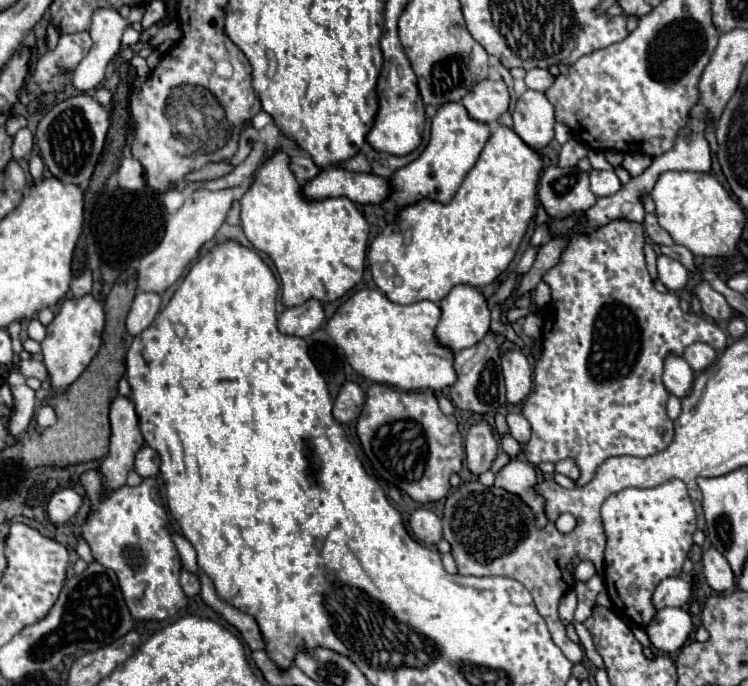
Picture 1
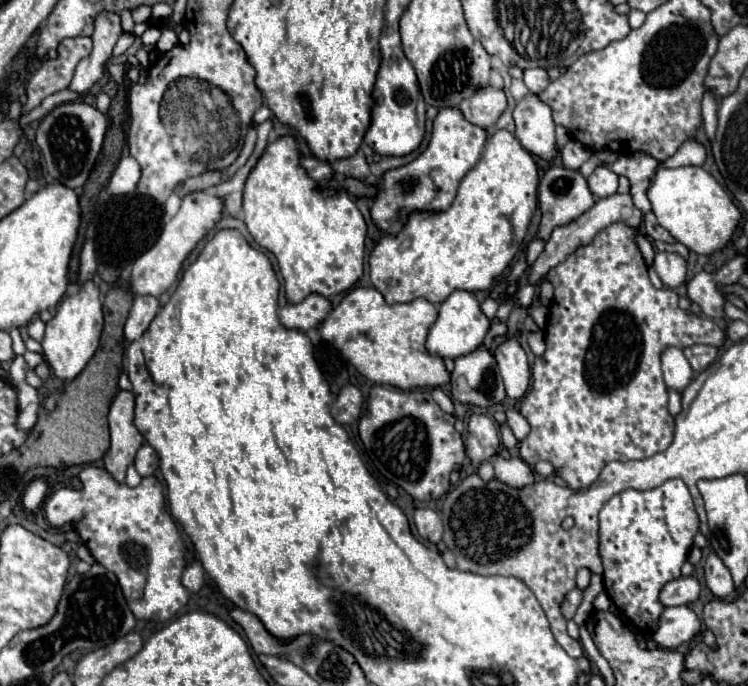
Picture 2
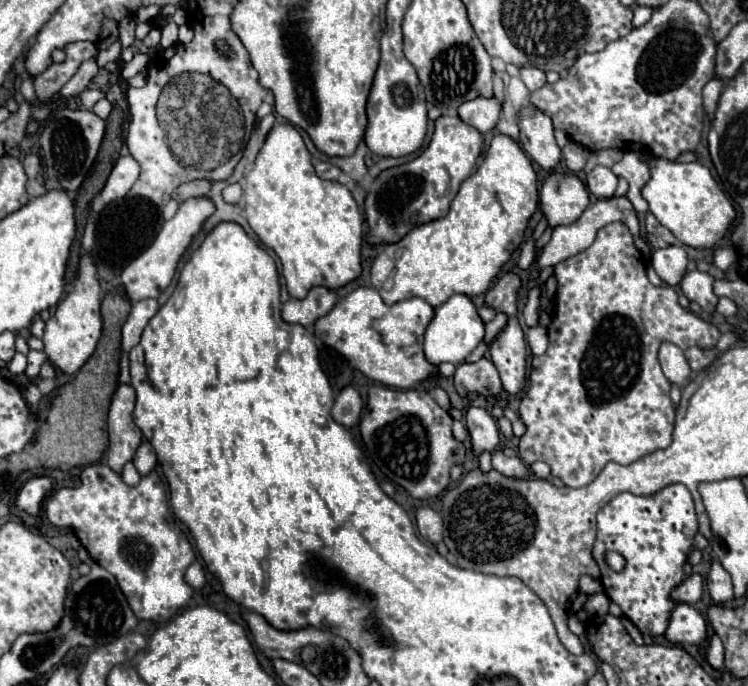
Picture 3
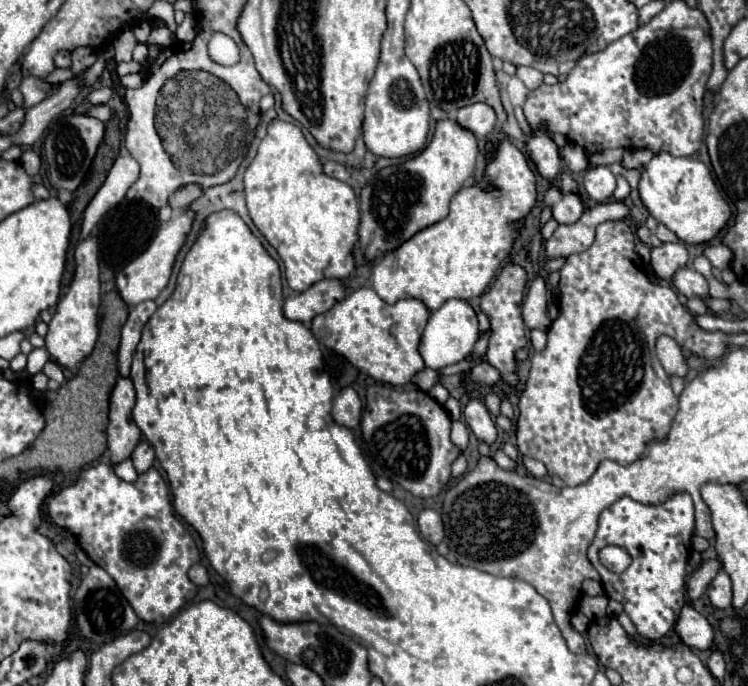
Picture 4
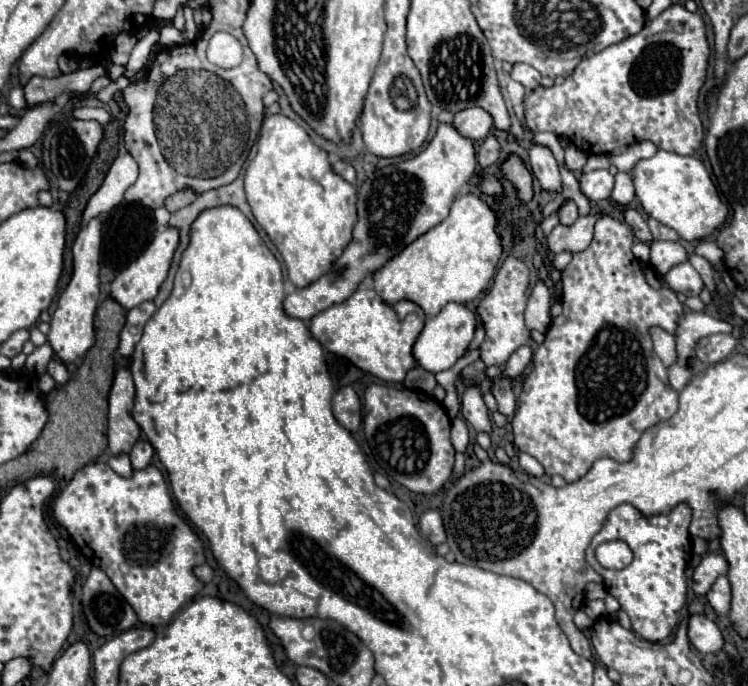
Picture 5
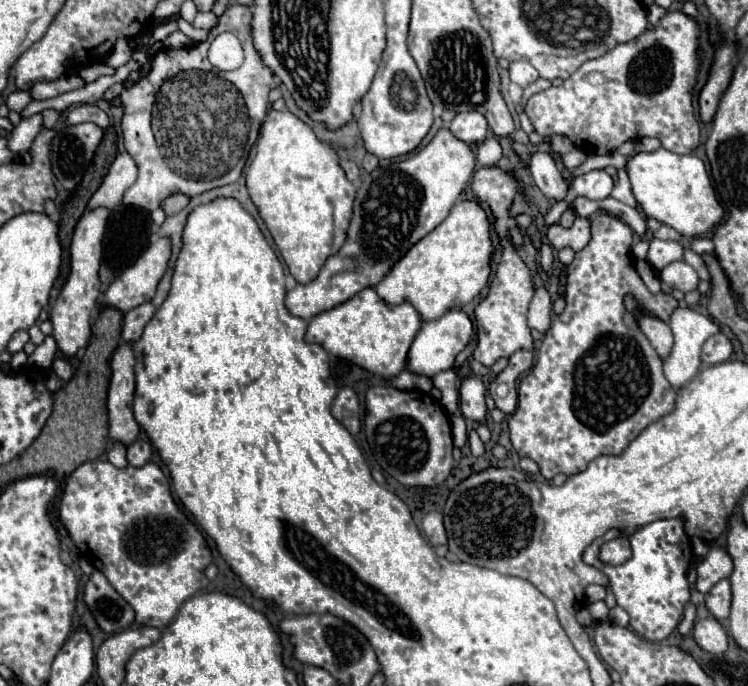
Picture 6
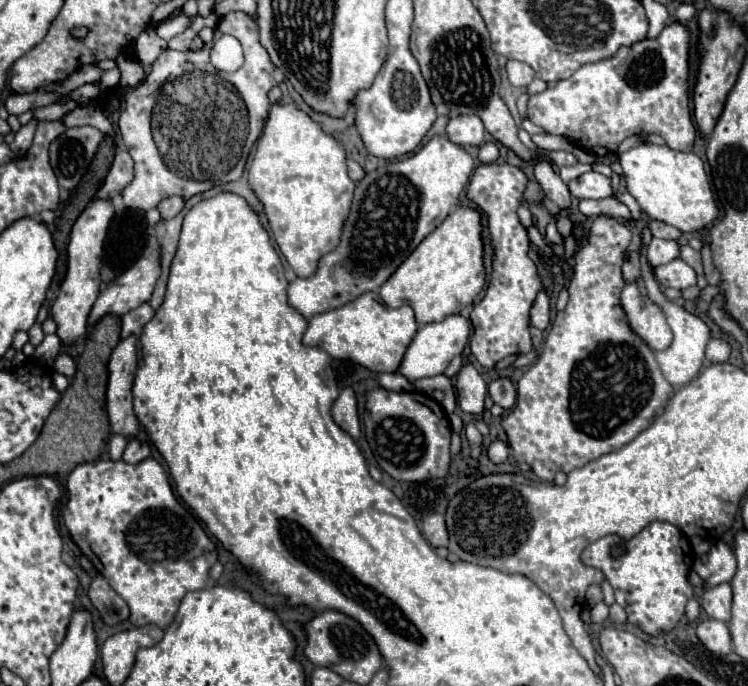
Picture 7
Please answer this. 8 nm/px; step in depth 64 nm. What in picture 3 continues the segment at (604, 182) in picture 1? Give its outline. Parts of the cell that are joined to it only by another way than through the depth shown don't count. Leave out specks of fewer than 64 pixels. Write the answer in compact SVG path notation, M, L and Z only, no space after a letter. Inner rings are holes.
M596 166L586 178L586 188L596 198L612 198L616 192L616 184L618 176L606 166Z

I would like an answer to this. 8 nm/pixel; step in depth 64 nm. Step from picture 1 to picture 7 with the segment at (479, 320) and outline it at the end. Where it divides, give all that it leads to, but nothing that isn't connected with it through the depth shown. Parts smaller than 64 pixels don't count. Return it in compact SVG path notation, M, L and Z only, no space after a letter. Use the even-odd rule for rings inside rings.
M452 314L452 316L446 316L442 322L432 322L432 324L426 324L426 326L420 326L412 344L408 346L406 354L404 354L404 360L400 364L400 374L404 374L408 380L420 380L420 378L428 378L428 376L436 376L436 374L442 374L450 360L456 356L456 354L462 354L464 346L468 344L468 338L470 338L470 322L468 318L460 316L460 314Z

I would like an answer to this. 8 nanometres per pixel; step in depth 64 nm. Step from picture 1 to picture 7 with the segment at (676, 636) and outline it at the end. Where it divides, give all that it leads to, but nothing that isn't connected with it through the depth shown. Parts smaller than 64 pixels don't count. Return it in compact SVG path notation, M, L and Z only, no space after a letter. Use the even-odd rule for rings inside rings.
M708 618L708 620L702 620L696 628L696 634L700 638L700 642L712 652L712 654L718 654L718 656L724 656L728 652L732 652L732 640L730 640L730 632L728 632L728 626L720 620L714 620L714 618Z

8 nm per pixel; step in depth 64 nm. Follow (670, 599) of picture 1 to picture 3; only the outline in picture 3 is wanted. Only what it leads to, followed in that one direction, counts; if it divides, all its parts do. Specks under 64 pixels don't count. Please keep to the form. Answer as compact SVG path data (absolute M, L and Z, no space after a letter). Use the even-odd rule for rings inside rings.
M698 574L688 576L682 584L674 586L670 592L670 598L674 602L686 602L686 604L694 604L700 596L702 596L702 578Z

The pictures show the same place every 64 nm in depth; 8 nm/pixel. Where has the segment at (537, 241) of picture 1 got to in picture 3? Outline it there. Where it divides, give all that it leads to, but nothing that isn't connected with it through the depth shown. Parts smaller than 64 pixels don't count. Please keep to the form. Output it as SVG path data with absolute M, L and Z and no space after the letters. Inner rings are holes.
M550 172L540 190L540 208L550 228L572 224L590 206L590 196L584 182L576 174Z

